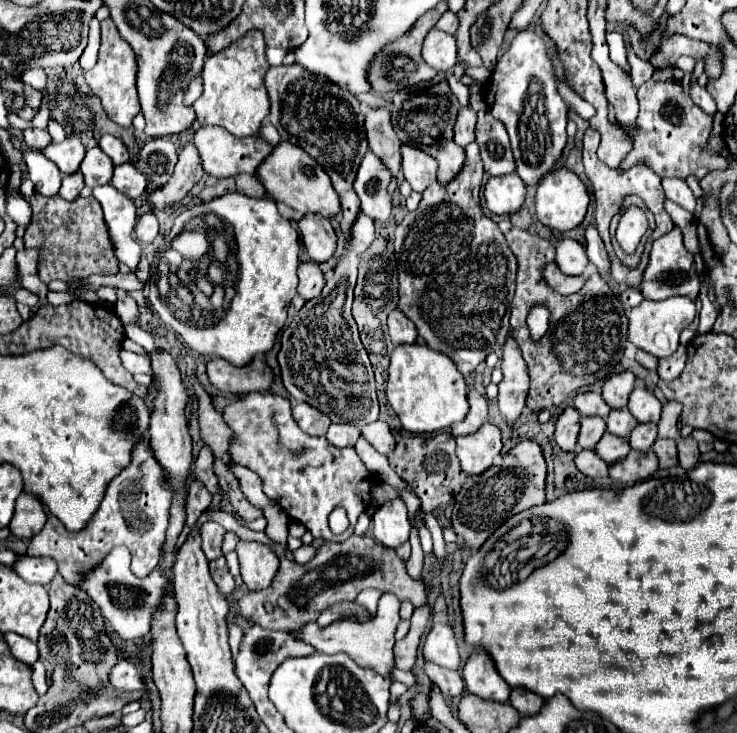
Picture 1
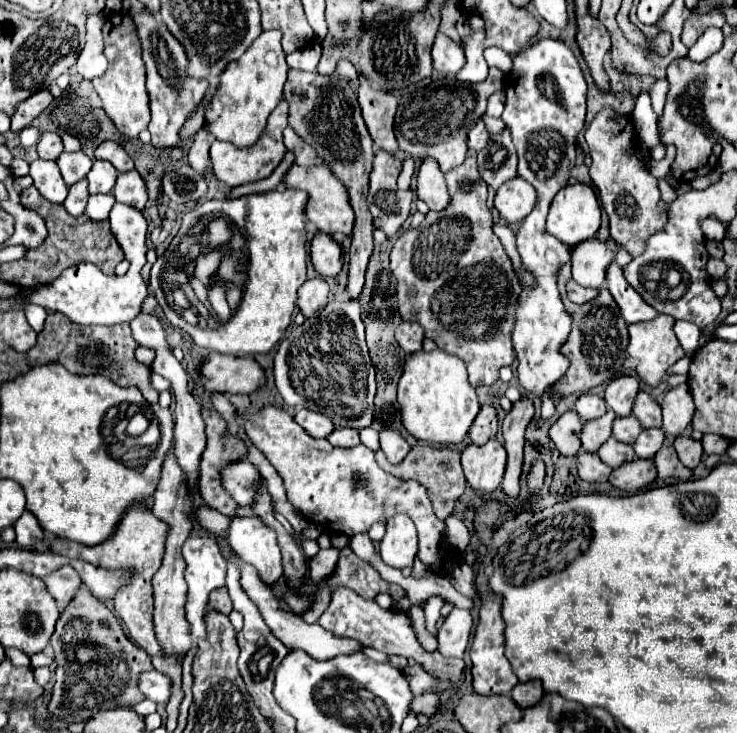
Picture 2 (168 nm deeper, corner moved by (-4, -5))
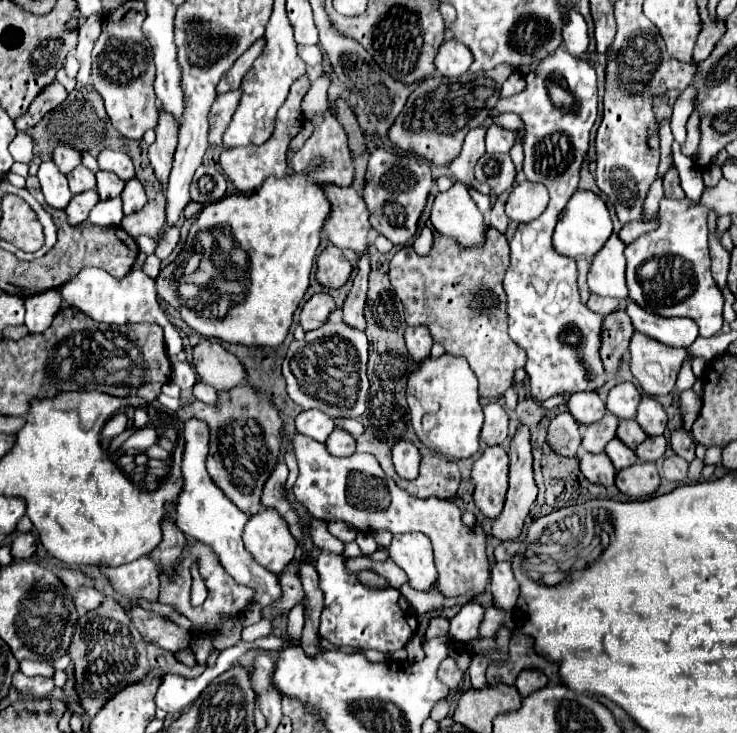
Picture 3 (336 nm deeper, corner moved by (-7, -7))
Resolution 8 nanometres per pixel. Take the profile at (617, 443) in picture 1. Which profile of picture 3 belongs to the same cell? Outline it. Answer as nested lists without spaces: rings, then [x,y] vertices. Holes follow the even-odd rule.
[[[613,438],[607,446],[605,446],[605,454],[611,458],[613,466],[617,470],[625,468],[625,466],[633,466],[635,462],[639,462],[639,458],[635,456],[635,452],[631,448],[625,448],[625,444],[621,444],[621,440]]]

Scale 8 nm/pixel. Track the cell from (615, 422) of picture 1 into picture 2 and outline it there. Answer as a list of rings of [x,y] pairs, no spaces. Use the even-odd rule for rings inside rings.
[[[626,416],[626,418],[616,418],[614,420],[614,430],[612,436],[624,444],[634,444],[636,438],[640,436],[642,426],[634,416]]]

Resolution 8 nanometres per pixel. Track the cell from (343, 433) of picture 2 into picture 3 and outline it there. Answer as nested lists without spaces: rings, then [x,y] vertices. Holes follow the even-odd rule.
[[[335,428],[325,446],[333,456],[351,456],[355,452],[355,438],[349,432]]]

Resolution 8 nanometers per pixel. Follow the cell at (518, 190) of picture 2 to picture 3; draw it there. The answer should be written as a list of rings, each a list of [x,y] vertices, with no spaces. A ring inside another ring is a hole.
[[[525,180],[511,192],[505,204],[505,212],[515,222],[531,222],[537,216],[541,216],[541,212],[545,212],[547,202],[547,188],[543,184]]]

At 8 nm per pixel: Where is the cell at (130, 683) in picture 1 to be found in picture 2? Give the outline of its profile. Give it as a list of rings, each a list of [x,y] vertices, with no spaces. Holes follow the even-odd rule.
[[[156,670],[142,672],[138,678],[138,688],[146,698],[154,702],[168,702],[170,698],[170,680]]]

